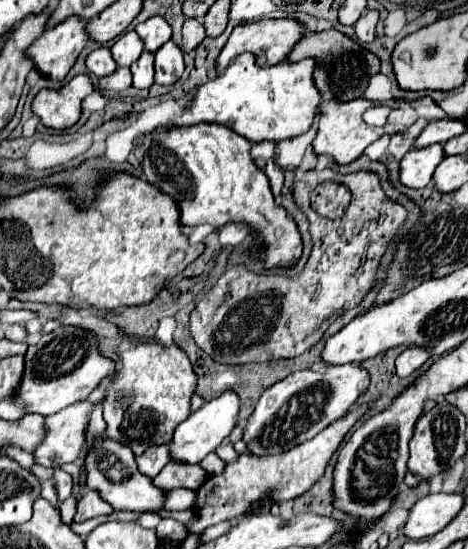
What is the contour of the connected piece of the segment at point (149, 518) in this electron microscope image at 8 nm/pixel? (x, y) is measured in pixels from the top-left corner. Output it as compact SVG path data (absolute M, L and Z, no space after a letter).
M144 512L144 514L140 514L138 524L142 524L144 528L156 528L160 520L162 520L162 516L158 512Z

